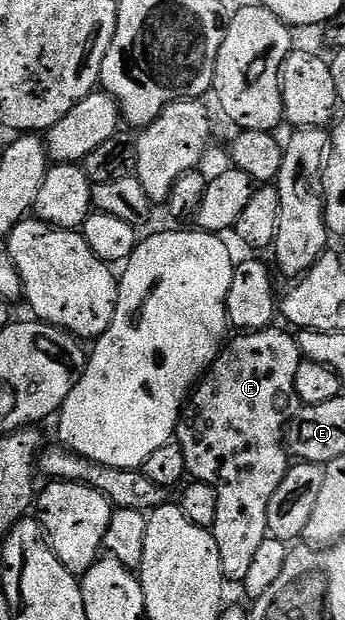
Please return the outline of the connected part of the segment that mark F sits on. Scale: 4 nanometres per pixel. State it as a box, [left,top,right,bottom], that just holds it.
[175,326,303,585]

